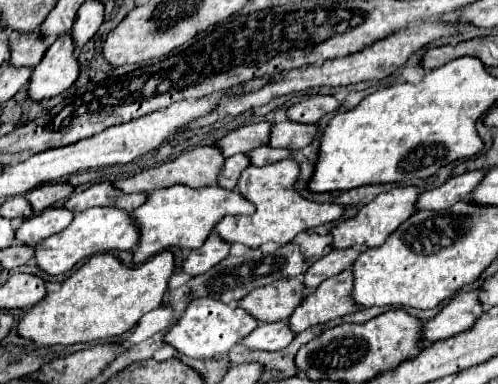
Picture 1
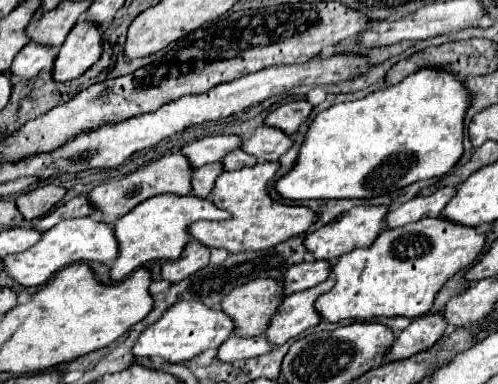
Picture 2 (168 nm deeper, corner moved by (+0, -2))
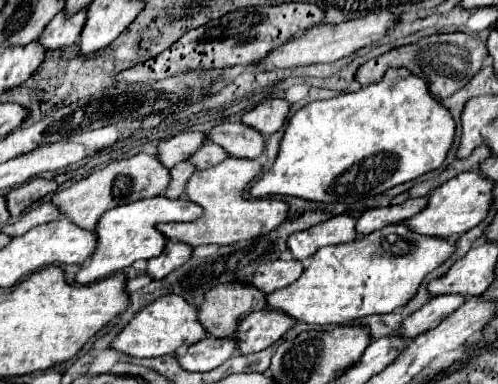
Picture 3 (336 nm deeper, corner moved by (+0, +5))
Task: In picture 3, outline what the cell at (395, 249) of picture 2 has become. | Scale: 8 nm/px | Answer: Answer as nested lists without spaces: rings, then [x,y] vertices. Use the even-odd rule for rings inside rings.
[[[394,223],[358,237],[352,243],[322,247],[306,265],[302,277],[268,295],[268,305],[314,325],[342,325],[374,313],[392,313],[404,307],[428,273],[456,251],[456,239],[414,233],[406,223]]]

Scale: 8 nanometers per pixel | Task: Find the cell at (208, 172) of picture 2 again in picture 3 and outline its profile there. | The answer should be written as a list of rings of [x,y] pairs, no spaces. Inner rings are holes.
[[[182,161],[180,165],[172,167],[170,173],[172,173],[172,181],[170,181],[170,185],[168,185],[168,189],[166,189],[164,195],[166,195],[166,197],[172,197],[172,199],[184,197],[186,183],[188,183],[188,179],[196,173],[196,167],[194,167],[190,161]]]

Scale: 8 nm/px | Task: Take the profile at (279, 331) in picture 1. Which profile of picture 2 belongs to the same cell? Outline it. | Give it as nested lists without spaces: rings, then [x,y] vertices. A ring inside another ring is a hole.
[[[230,336],[220,348],[218,348],[218,360],[220,362],[234,362],[234,360],[244,360],[244,358],[256,358],[262,356],[264,352],[270,350],[250,350],[250,348],[270,348],[266,336],[254,336],[254,338],[240,338],[240,336]]]

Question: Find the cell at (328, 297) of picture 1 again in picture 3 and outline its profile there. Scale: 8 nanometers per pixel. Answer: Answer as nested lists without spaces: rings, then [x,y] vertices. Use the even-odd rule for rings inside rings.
[[[262,309],[246,315],[236,331],[236,339],[240,341],[240,353],[256,353],[270,347],[294,325],[296,319],[280,313],[278,309]]]

